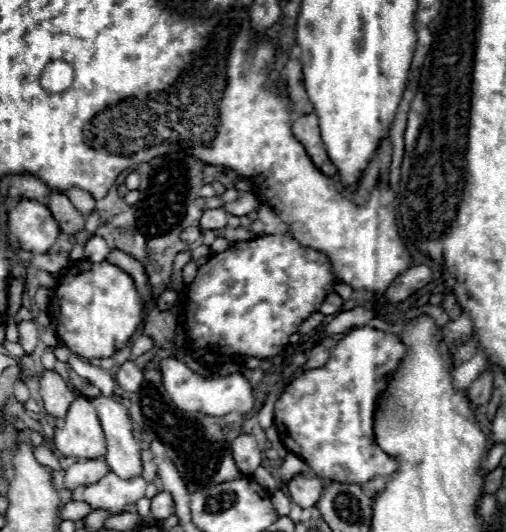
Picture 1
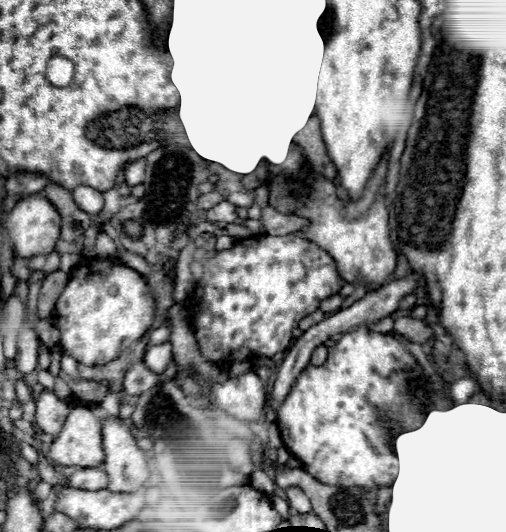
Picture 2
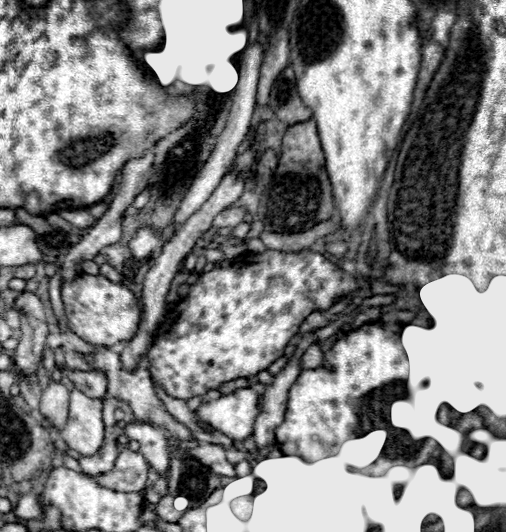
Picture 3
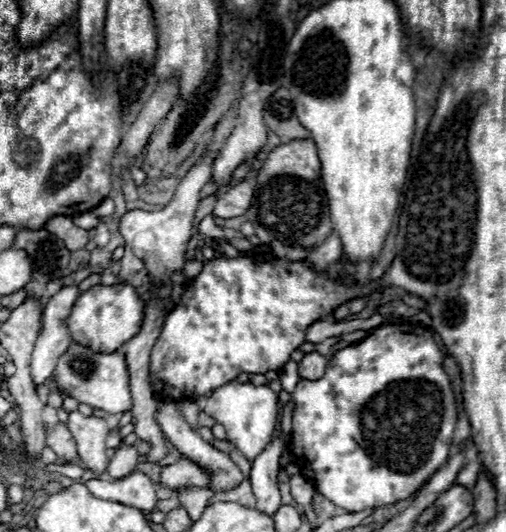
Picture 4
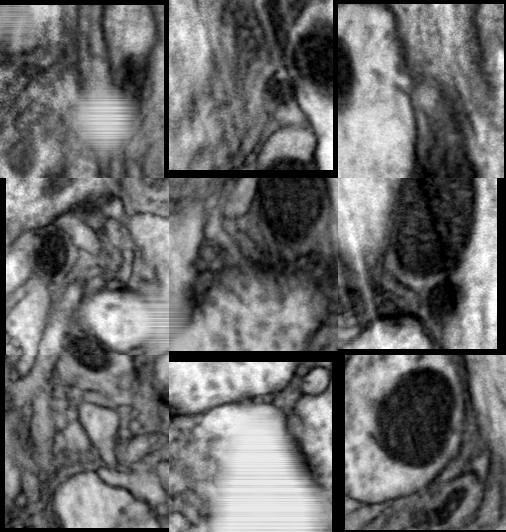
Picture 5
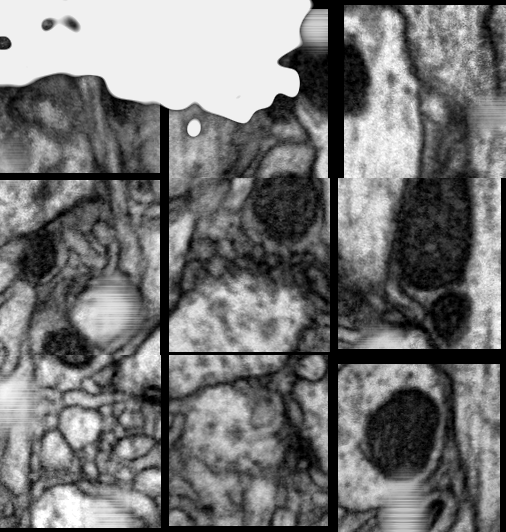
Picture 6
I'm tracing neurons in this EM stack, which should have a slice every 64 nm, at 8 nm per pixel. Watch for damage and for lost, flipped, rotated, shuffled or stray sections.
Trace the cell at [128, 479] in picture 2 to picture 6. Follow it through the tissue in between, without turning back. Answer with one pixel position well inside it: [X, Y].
[128, 500]

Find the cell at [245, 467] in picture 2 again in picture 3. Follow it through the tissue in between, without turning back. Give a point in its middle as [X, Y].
[212, 455]

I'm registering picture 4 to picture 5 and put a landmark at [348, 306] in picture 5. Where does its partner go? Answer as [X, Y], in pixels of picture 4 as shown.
[352, 311]

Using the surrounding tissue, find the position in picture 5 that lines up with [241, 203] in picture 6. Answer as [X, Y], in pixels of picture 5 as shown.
[246, 206]

